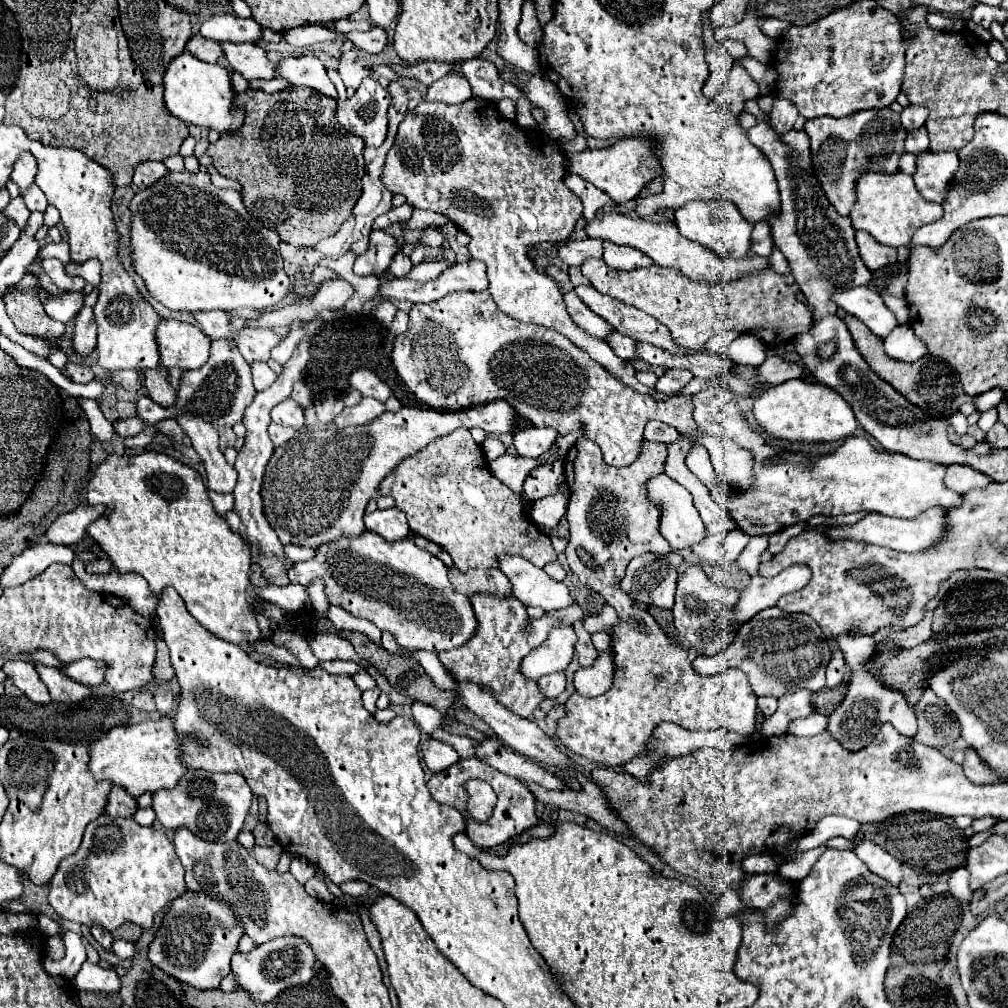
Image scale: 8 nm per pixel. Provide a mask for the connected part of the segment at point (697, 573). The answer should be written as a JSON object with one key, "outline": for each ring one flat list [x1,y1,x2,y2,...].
{"outline":[[690,565,676,581,676,605,672,609,674,613,674,627,676,627,676,633,672,635,674,643,684,647,684,649,694,649,698,655,716,655,718,651,722,651,736,635,736,627,730,627,730,629,724,629,720,635,712,637,712,639,700,639,700,627,712,627,716,615,720,615,720,611,732,603,736,603,738,599,738,591,732,589,732,587,716,587,704,573,702,565]]}

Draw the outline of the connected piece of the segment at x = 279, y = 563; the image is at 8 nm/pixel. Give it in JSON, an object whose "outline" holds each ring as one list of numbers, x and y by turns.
{"outline":[[312,321,312,323,306,325,306,329,308,329,306,339,298,345,298,349,294,351,294,355,286,361,286,365,282,367,282,373,278,375,278,379,274,381,274,385,268,387,266,391,256,393,254,401,246,407,246,413,244,413,244,419,242,419,242,423,246,425,246,437,244,437,244,445,240,447,236,463,234,463,234,469,238,471,238,483,236,483,236,489,234,489,234,511,238,513,238,517,242,519,242,523,246,527,246,539,248,539,248,543,258,549,258,555,260,555,258,565,262,569,264,579,270,585,288,585,288,575,286,575,288,569,286,569,286,555,282,551,282,543,280,543,276,531,272,531,272,527,268,525,268,521,264,519,264,513,262,513,260,485,262,485,264,467,270,461,272,451,274,451,274,445,272,445,272,441,268,437,268,425,270,425,270,411,272,411,272,407,276,407,280,401,288,399,290,393,292,393,292,385,298,379,302,379,306,363,310,359,310,351,308,351,310,349,310,339,320,331,320,323]]}

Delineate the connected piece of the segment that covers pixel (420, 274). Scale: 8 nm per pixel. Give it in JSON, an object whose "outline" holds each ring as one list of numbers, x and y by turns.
{"outline":[[438,259,438,261,424,261,420,265,416,265,410,273,408,279,414,281,428,281,428,279,436,279,436,275,440,275,444,269,448,269,452,263,448,259]]}

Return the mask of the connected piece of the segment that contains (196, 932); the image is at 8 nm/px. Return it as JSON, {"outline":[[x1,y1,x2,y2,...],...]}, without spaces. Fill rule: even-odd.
{"outline":[[184,893,174,901,166,913,156,939,150,945,148,959,154,967,172,975,174,979,192,985,194,989,218,989,220,981,228,975,228,963,242,937,242,927,232,911,220,901,204,895]]}

